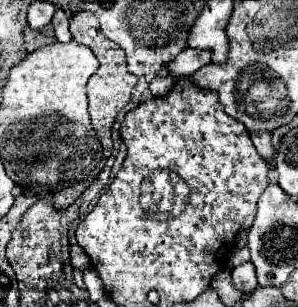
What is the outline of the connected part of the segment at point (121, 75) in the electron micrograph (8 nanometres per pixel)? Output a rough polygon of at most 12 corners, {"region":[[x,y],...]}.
{"region":[[70,26],[100,62],[88,80],[92,126],[100,140],[130,102],[136,76],[124,52],[92,26]]}

